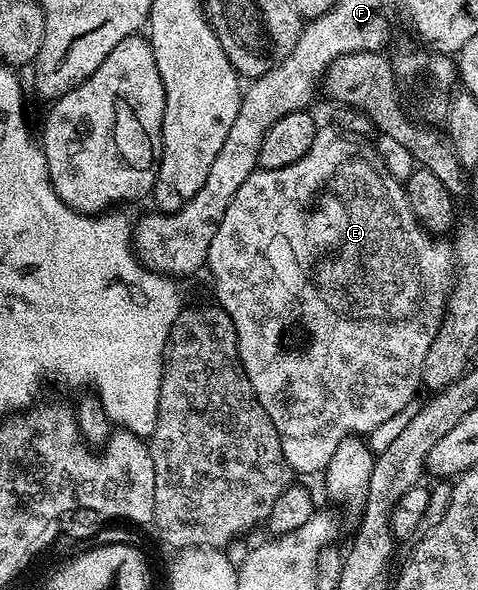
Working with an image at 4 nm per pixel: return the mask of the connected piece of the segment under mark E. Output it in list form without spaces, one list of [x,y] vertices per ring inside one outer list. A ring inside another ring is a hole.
[[[321,126],[317,130],[310,149],[292,165],[281,167],[260,167],[246,182],[242,189],[234,193],[234,201],[230,201],[230,209],[226,209],[226,217],[222,217],[222,225],[218,225],[218,233],[214,233],[214,241],[210,241],[207,270],[212,270],[216,278],[215,302],[234,321],[238,333],[238,349],[240,360],[244,366],[246,377],[258,397],[258,401],[274,421],[274,429],[278,429],[278,437],[282,441],[282,453],[297,476],[312,475],[323,472],[334,451],[344,438],[352,436],[371,436],[382,421],[390,421],[394,413],[402,413],[402,409],[413,406],[412,398],[416,390],[421,390],[424,378],[424,362],[434,337],[438,337],[438,329],[444,320],[444,310],[448,304],[448,293],[452,289],[454,278],[454,247],[444,237],[434,237],[420,223],[414,209],[410,207],[405,184],[395,179],[386,169],[382,157],[375,146],[363,138],[349,135],[339,126]],[[290,321],[308,321],[312,333],[312,345],[300,357],[294,353],[282,353],[278,347],[280,331],[284,323]]]

